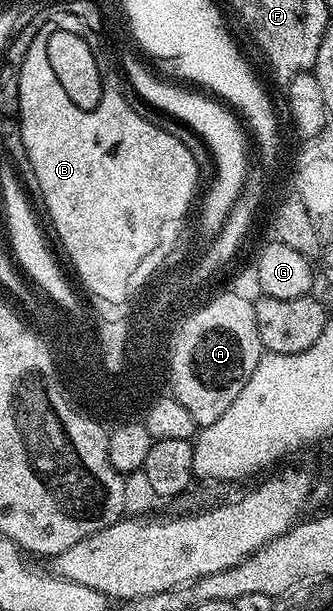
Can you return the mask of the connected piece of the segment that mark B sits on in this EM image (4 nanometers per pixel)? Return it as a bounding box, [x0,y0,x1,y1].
[18,61,200,299]

